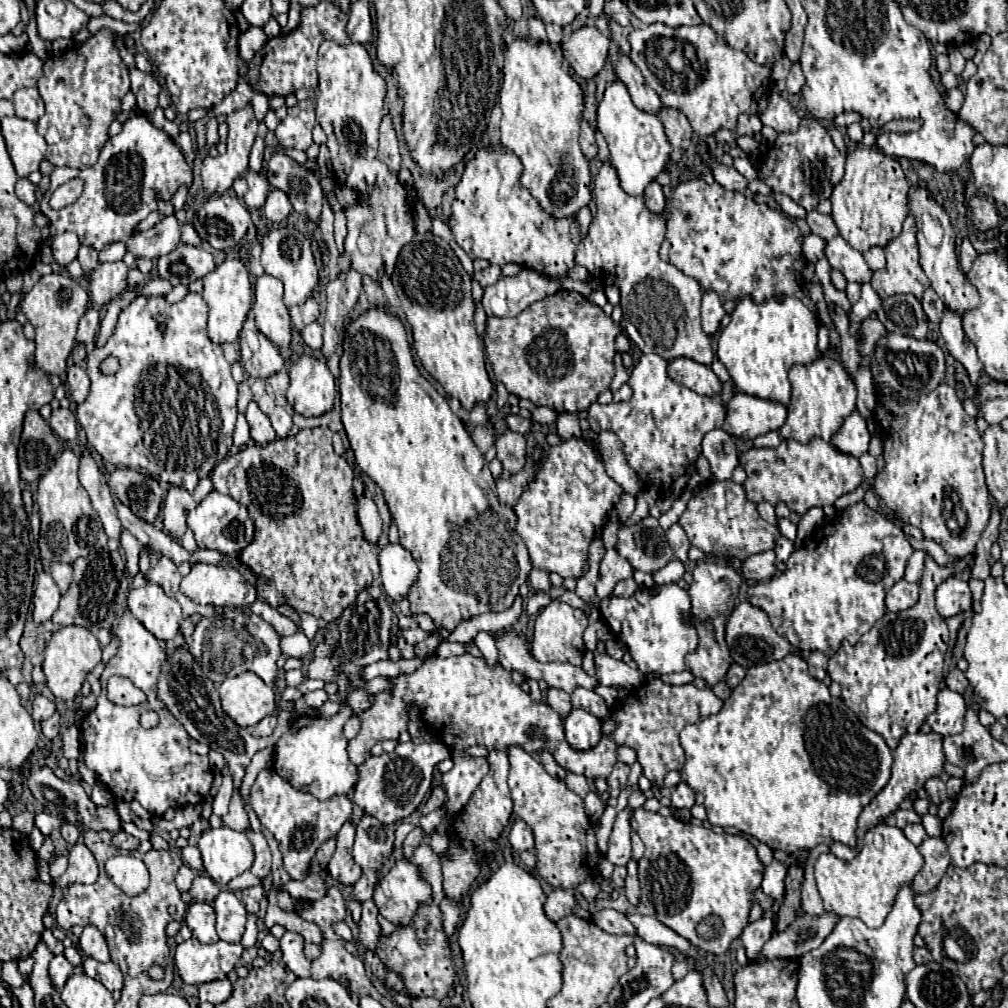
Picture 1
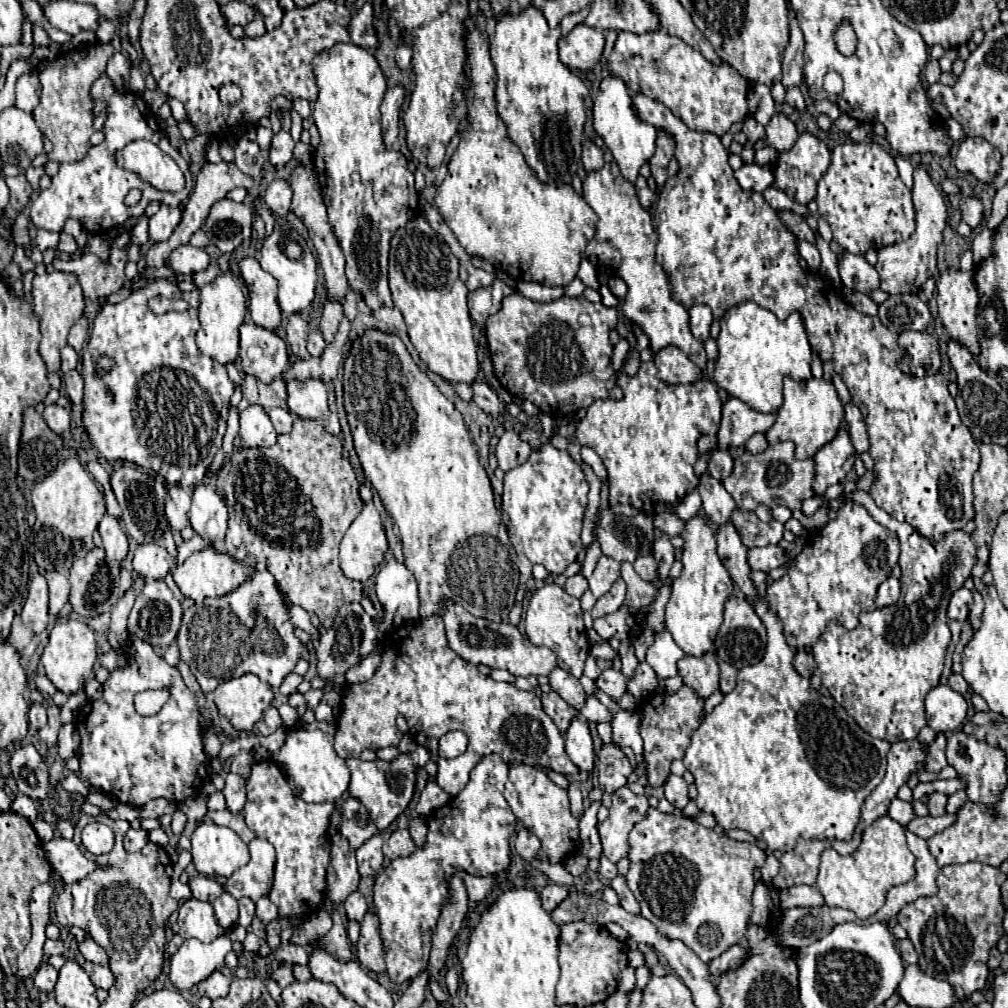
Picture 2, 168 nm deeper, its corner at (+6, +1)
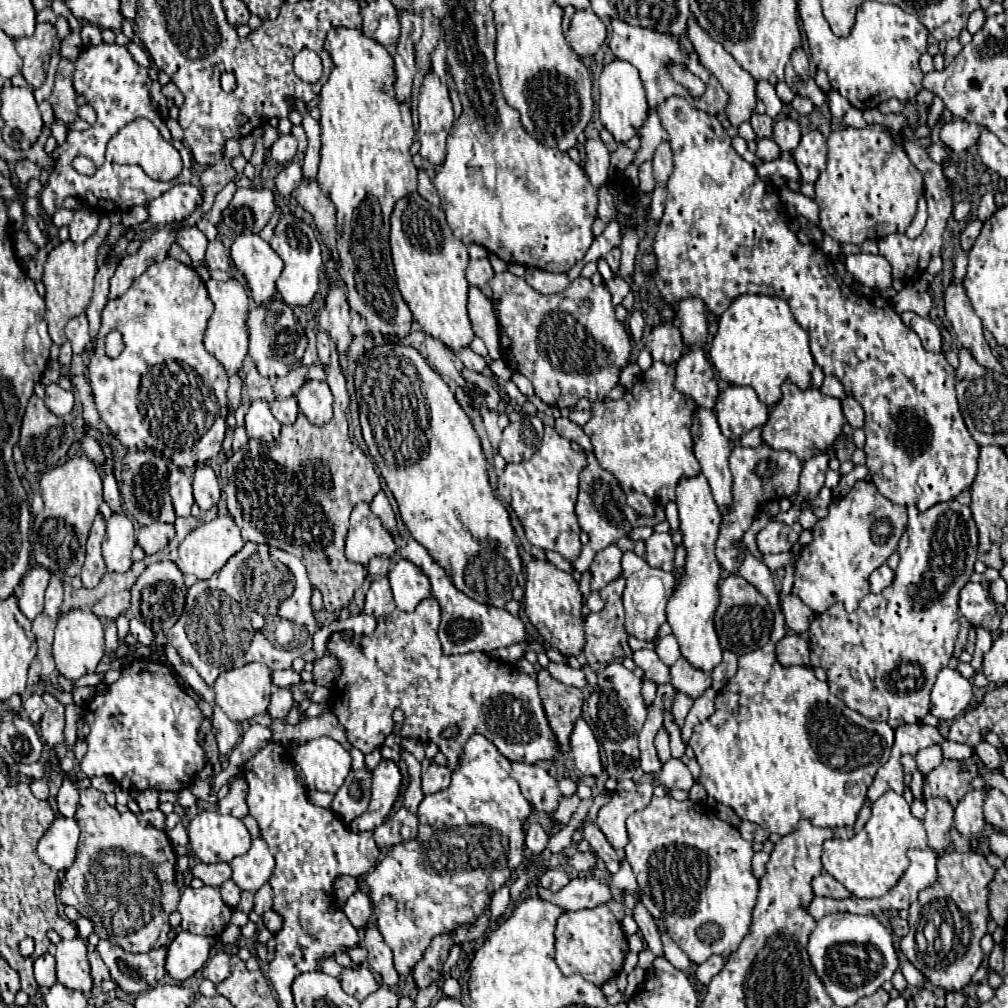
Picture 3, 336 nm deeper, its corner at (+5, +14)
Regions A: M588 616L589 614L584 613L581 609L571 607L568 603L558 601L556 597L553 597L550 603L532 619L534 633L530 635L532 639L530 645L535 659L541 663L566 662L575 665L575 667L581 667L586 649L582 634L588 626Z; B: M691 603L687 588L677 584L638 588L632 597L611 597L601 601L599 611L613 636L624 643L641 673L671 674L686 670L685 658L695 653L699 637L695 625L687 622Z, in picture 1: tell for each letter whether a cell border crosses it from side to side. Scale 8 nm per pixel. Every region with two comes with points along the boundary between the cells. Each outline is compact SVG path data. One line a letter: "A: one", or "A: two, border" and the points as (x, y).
A: one
B: one

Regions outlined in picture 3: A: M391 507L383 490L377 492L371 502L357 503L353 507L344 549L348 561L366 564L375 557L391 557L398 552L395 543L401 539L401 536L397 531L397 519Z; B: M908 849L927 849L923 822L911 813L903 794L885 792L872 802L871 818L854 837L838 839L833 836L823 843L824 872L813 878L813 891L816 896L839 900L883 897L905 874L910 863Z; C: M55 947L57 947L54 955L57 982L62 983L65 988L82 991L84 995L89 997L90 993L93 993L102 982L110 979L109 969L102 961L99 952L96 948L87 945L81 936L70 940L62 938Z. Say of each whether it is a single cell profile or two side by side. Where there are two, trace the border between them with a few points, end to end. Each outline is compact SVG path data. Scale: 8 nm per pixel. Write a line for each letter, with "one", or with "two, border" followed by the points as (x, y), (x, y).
A: two, border (370, 502), (370, 510), (396, 540)
B: two, border (824, 872), (828, 872), (833, 876), (854, 897)
C: two, border (89, 946), (87, 948), (87, 962), (89, 964), (90, 977), (95, 988)

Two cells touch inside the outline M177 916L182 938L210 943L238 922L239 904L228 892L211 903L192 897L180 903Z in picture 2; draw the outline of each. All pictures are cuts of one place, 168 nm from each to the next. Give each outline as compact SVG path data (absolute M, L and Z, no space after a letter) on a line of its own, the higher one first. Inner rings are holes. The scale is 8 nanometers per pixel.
M223 892L215 902L211 902L216 917L216 922L224 931L230 930L239 919L239 904L230 893Z
M192 897L180 903L177 916L180 930L178 934L184 939L194 938L200 942L210 943L226 932L217 924L210 902Z

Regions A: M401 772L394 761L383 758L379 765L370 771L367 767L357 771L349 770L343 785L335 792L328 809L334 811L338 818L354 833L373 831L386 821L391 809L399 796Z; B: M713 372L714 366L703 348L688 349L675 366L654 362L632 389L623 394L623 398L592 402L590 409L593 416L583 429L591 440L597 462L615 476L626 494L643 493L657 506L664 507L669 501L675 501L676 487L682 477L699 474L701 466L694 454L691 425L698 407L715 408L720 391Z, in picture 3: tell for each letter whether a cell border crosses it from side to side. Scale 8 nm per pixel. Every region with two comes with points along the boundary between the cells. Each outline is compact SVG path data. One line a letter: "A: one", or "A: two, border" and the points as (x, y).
A: two, border (372, 771), (371, 793), (366, 809), (346, 824)
B: two, border (675, 366), (673, 385), (698, 406)

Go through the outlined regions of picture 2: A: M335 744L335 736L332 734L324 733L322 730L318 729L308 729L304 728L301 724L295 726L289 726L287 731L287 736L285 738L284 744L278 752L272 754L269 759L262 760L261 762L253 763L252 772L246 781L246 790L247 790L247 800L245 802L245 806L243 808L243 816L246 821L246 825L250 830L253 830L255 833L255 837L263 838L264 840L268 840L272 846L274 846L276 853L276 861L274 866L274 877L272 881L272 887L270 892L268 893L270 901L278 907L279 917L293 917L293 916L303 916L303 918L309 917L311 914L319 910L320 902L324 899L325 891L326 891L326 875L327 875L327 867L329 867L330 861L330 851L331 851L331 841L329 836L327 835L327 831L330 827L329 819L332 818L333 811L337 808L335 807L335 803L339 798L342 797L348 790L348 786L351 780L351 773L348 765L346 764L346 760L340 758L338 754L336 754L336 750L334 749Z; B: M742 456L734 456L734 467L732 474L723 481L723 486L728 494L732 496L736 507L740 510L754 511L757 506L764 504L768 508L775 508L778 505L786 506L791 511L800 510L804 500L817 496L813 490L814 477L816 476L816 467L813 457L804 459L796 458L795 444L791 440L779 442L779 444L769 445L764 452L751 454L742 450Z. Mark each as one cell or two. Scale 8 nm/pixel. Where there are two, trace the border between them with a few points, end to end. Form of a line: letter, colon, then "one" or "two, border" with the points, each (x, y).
A: two, border (270, 757), (285, 777), (290, 788), (300, 797), (309, 802), (331, 801), (334, 803)
B: one

